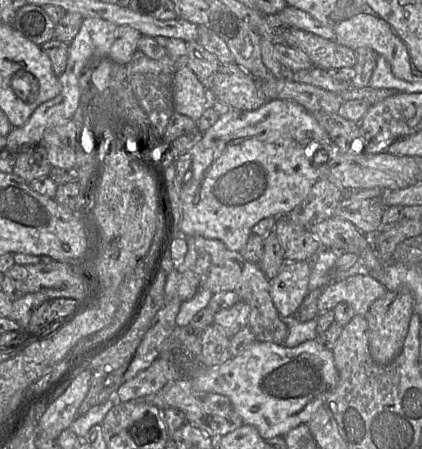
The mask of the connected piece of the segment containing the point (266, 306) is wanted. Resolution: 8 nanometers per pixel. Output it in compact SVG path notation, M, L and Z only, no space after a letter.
M184 236L187 241L187 252L181 262L175 263L175 268L189 269L200 277L200 288L207 289L213 294L221 291L234 291L240 301L249 304L251 311L248 326L256 340L282 344L288 336L288 327L281 320L275 308L271 293L270 281L258 264L248 262L240 251L230 251L218 239L208 239L202 236Z

